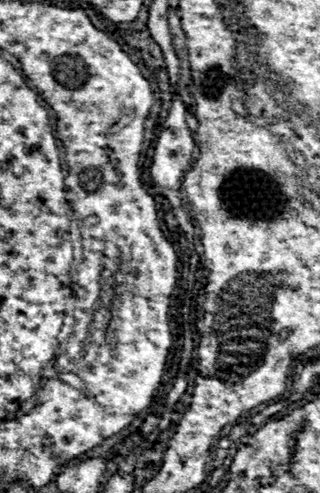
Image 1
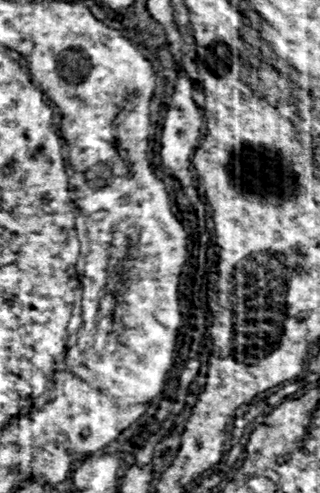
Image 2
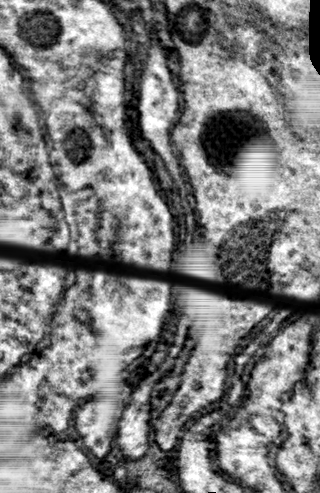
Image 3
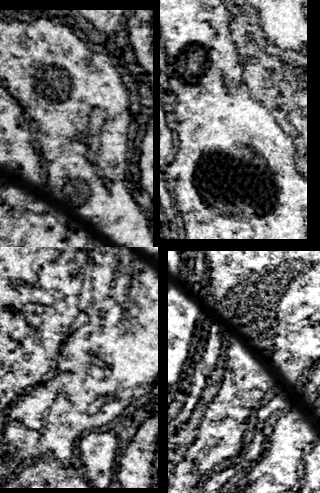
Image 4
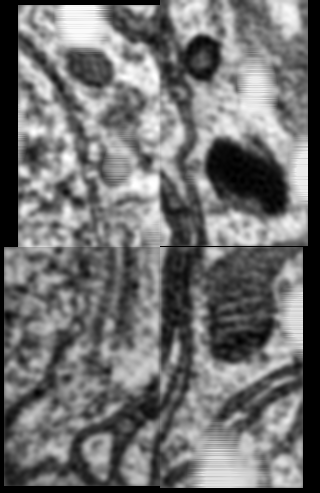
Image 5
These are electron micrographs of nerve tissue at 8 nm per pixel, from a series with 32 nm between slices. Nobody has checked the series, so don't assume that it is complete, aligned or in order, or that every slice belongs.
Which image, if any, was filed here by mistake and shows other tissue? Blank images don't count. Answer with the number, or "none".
none

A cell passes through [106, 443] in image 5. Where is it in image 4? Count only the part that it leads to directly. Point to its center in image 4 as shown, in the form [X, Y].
[98, 451]

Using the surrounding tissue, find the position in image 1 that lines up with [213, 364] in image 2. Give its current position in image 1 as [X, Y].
[200, 385]

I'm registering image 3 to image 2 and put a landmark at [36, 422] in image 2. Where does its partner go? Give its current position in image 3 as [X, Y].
[38, 369]

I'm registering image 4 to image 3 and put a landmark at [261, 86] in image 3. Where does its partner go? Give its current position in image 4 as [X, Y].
[264, 123]

